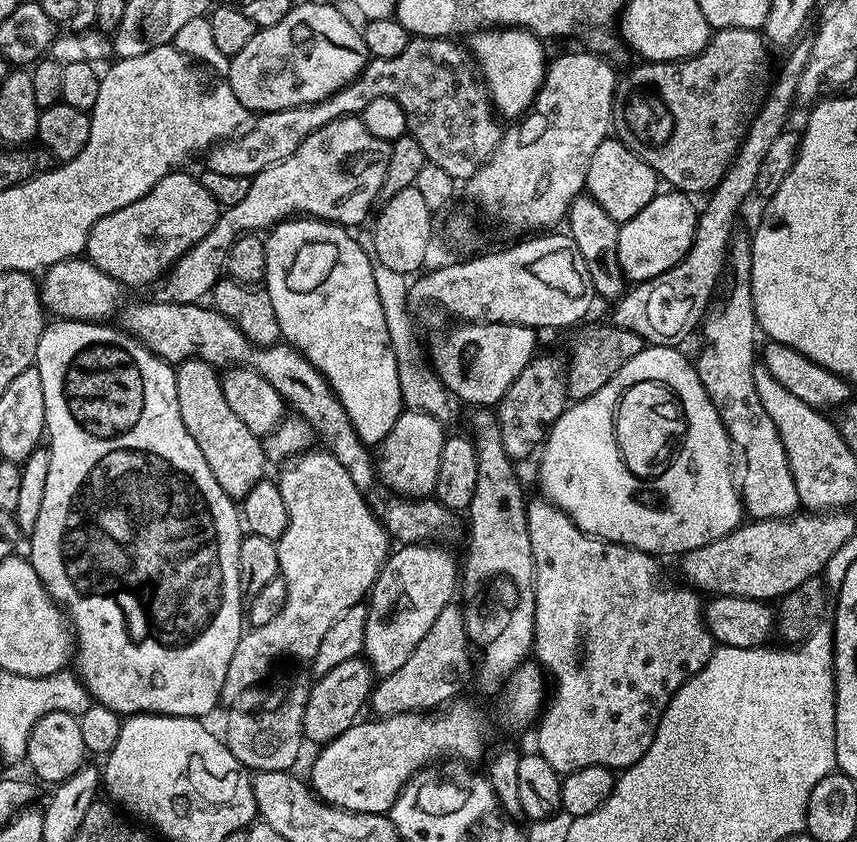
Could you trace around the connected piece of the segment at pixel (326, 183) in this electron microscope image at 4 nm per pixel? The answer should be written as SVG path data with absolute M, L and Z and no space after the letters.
M343 116L322 126L322 130L314 130L290 158L282 158L282 162L274 162L274 166L251 177L246 198L242 198L238 206L223 209L210 234L194 242L159 281L159 299L167 304L201 303L225 275L228 255L239 236L271 230L297 214L329 220L332 224L363 225L368 211L369 216L373 211L372 203L380 188L382 192L385 187L391 153L391 143L370 134L360 116Z

